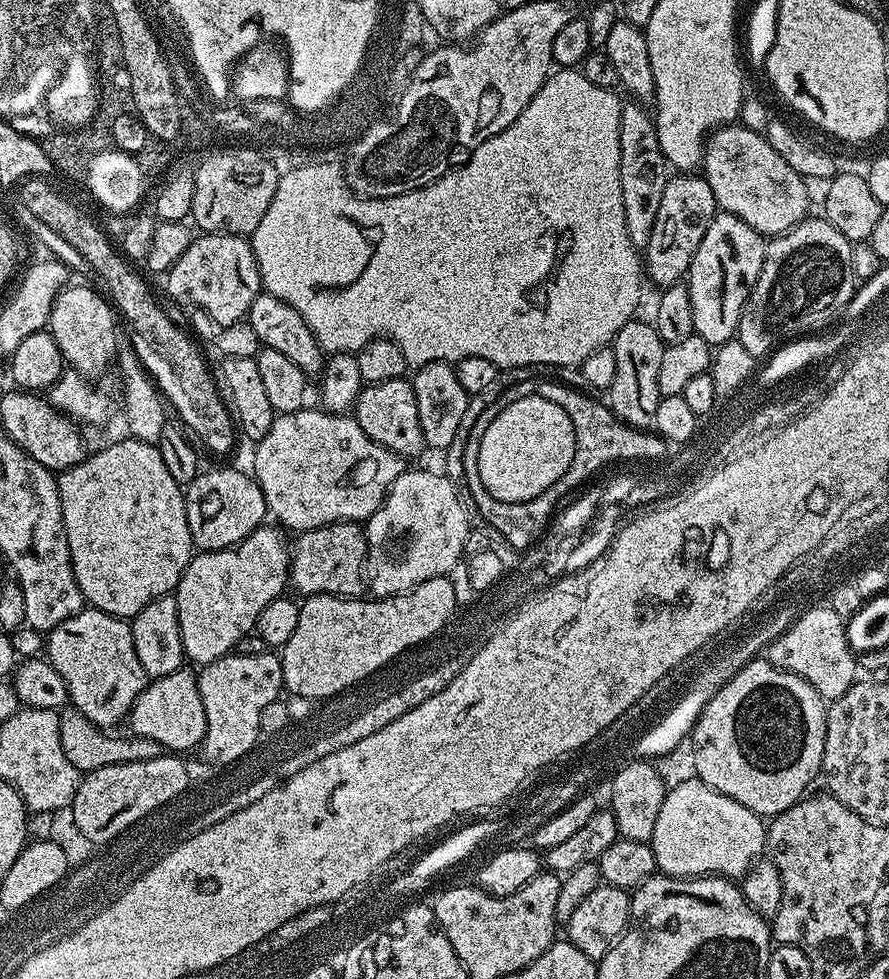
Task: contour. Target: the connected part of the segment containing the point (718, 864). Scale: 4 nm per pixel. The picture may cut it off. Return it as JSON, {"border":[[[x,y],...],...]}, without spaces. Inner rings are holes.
{"border":[[[698,778],[684,780],[664,793],[658,822],[654,822],[651,838],[656,867],[665,876],[726,876],[743,878],[766,852],[766,824],[757,812],[746,810],[742,802],[734,802],[726,794],[703,784]]]}

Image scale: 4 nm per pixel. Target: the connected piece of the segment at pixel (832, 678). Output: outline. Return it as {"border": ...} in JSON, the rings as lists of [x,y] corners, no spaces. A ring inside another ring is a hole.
{"border":[[[830,606],[809,608],[798,615],[776,640],[768,644],[766,659],[775,668],[786,670],[814,686],[821,700],[831,702],[842,698],[842,694],[846,694],[846,690],[850,690],[850,686],[858,679],[857,657],[848,644],[845,625],[845,617],[839,616]]]}

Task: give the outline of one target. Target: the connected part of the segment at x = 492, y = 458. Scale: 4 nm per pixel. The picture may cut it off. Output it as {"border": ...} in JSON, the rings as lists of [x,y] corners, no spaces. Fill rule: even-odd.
{"border":[[[530,395],[518,398],[518,402],[510,402],[509,406],[494,418],[483,435],[482,446],[478,446],[478,474],[482,478],[482,486],[494,494],[502,502],[517,504],[523,500],[534,499],[548,487],[553,486],[566,474],[570,462],[574,458],[576,439],[574,426],[570,422],[570,414],[558,406],[558,402],[550,402],[545,396]]]}

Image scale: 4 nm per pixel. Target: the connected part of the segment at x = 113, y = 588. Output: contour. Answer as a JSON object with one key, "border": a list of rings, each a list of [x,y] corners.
{"border":[[[125,438],[101,452],[93,451],[81,464],[59,473],[62,518],[74,578],[91,607],[111,616],[131,618],[154,598],[175,593],[178,582],[192,561],[194,545],[186,522],[185,489],[166,470],[159,447]]]}

